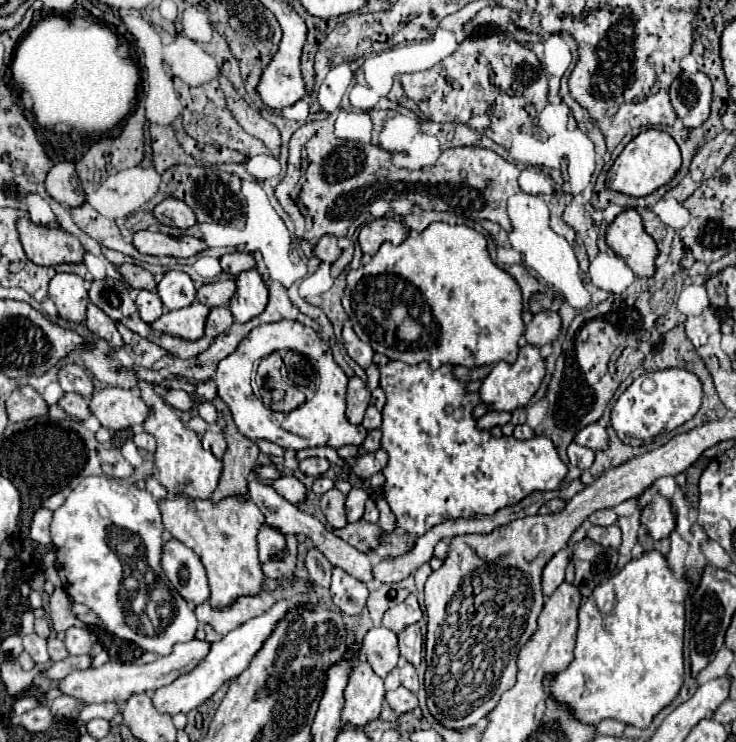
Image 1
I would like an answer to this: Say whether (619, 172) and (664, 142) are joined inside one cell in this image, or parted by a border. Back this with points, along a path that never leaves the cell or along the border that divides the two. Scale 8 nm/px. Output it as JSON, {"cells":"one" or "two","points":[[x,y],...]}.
{"cells":"one","points":[[640,166]]}

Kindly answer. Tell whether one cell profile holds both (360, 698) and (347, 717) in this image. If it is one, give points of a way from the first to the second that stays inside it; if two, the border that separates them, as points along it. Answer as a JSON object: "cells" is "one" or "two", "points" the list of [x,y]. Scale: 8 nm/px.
{"cells":"one","points":[[348,706]]}

